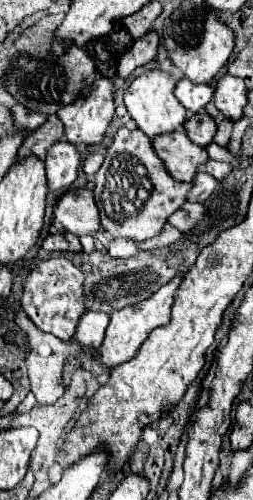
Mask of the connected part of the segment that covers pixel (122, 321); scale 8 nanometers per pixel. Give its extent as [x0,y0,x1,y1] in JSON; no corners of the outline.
[99,279,181,369]

